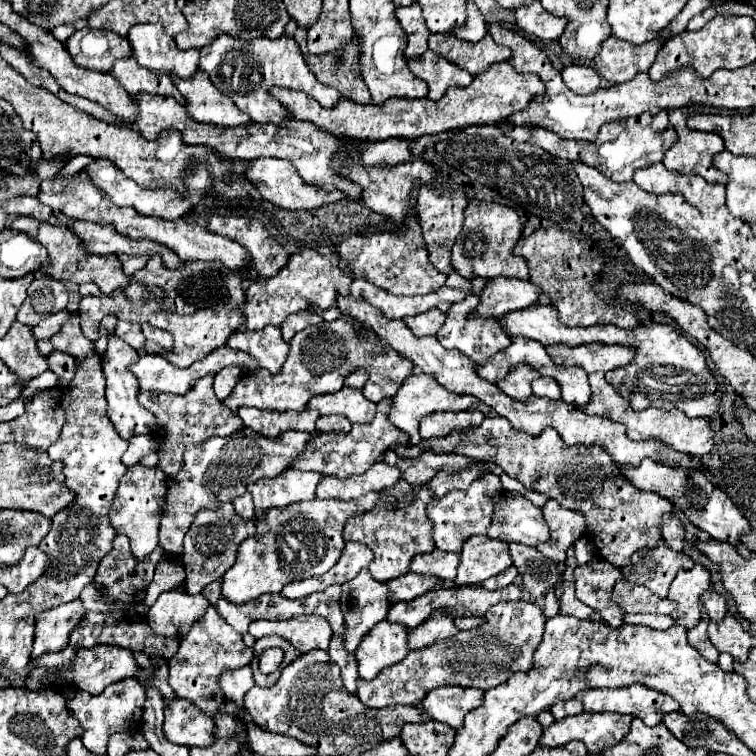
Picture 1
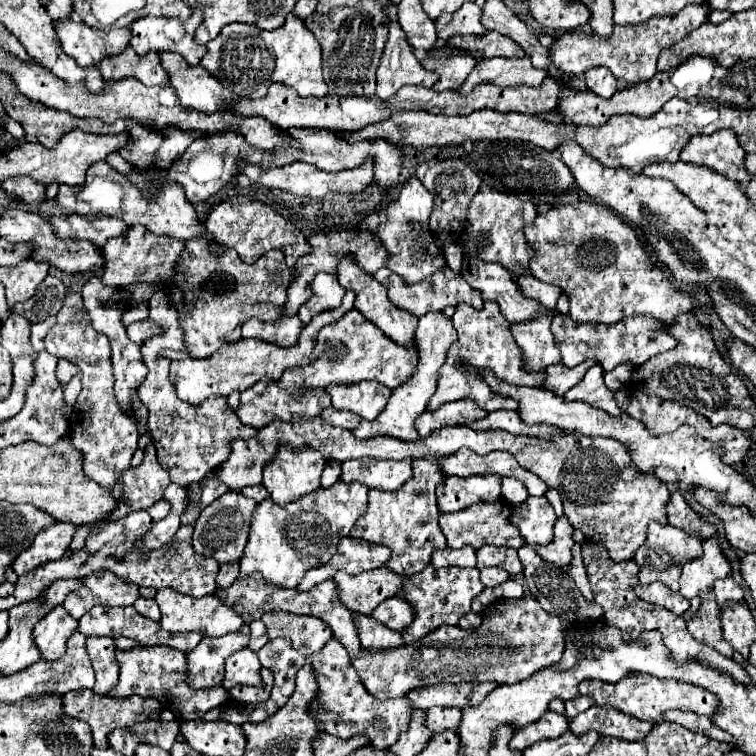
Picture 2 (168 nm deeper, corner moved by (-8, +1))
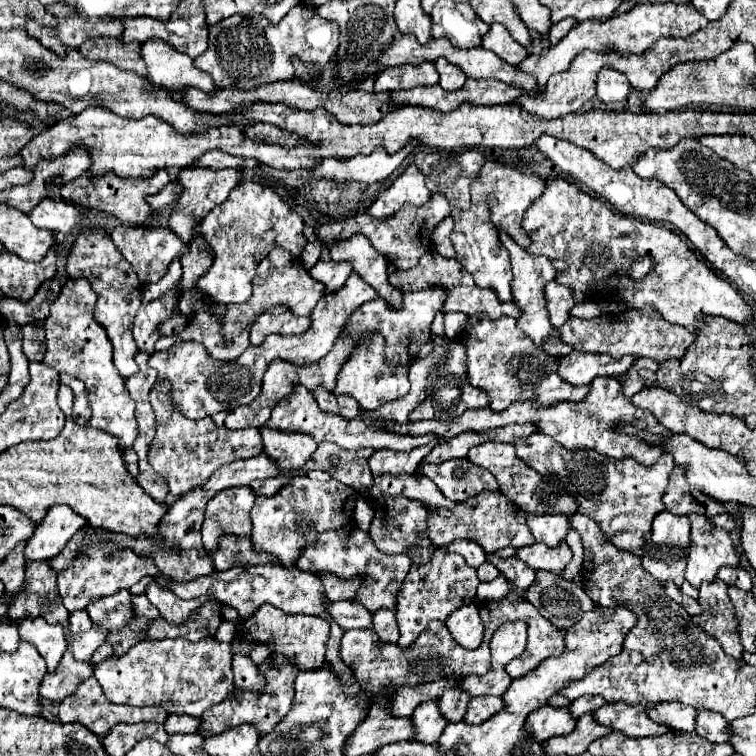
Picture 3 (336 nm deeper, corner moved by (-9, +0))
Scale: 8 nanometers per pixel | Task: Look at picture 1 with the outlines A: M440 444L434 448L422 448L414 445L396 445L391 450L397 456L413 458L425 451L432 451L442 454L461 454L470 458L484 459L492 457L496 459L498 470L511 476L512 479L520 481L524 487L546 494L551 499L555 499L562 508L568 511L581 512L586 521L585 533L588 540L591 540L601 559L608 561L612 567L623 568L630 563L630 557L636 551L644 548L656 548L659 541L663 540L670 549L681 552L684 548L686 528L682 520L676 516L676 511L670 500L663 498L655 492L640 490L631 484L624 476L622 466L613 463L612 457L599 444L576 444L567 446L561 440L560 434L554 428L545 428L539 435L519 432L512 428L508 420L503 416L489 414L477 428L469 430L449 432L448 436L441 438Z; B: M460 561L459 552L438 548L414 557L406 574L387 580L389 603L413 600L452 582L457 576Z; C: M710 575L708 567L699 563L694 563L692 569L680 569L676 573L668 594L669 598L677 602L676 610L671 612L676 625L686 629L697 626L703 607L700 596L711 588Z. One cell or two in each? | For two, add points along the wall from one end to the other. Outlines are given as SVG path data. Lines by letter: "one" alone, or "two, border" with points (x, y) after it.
A: two, border (675, 511), (667, 513), (660, 521), (662, 539)
B: two, border (408, 571), (433, 575), (445, 582)
C: one

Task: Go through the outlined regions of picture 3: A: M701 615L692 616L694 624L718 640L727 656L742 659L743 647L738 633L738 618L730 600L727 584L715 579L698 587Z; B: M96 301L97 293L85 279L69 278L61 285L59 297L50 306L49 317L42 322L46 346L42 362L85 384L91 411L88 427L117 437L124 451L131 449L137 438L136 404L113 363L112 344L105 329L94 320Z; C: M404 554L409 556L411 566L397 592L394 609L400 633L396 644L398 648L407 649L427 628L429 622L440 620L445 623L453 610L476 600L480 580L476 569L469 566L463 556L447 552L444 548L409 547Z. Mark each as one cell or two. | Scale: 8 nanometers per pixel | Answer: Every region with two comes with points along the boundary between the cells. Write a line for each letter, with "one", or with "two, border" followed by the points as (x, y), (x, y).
A: one
B: one
C: one

